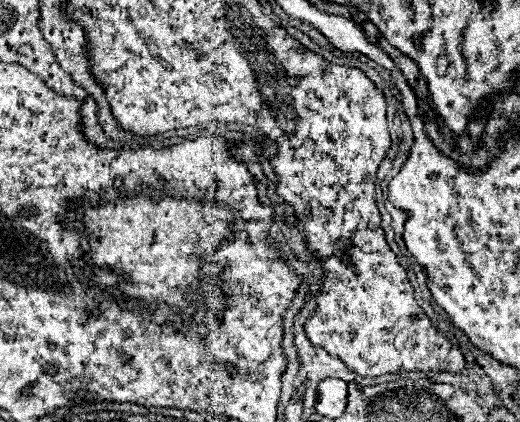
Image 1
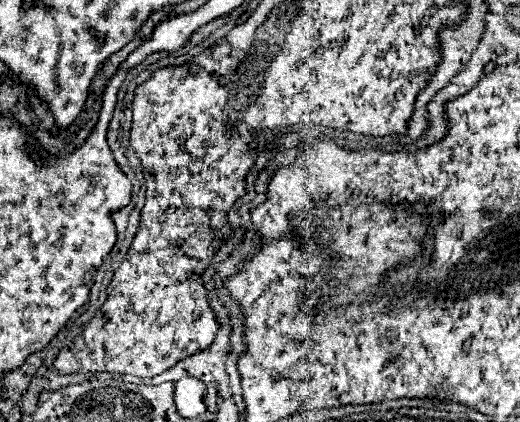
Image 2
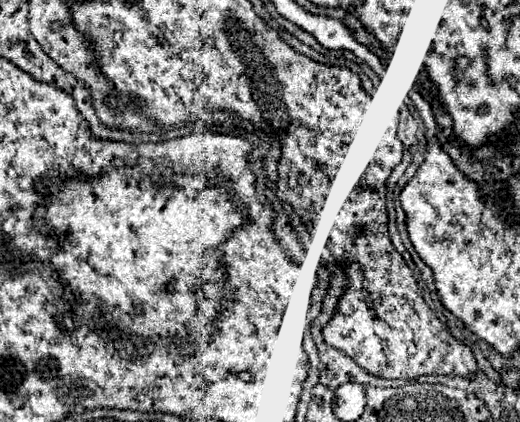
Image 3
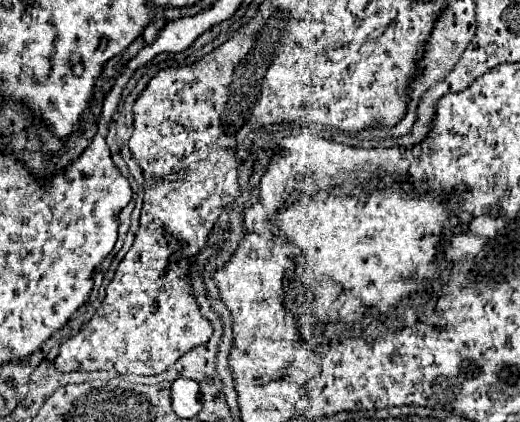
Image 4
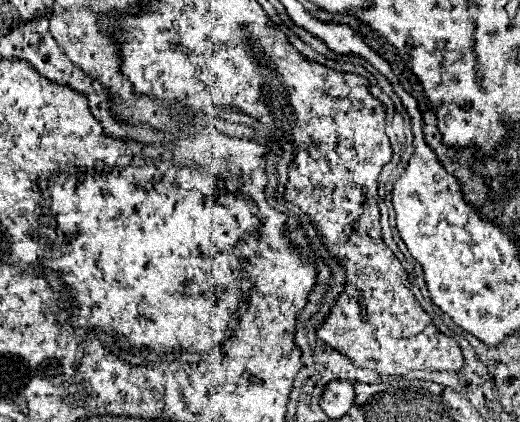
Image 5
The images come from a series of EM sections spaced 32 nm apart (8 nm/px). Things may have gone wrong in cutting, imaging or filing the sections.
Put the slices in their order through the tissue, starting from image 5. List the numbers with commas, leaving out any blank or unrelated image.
5, 3, 4, 1, 2

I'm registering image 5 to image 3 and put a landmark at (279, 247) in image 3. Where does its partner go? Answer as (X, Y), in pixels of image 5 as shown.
(285, 249)

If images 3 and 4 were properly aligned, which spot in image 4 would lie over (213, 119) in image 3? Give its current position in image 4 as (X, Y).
(297, 122)

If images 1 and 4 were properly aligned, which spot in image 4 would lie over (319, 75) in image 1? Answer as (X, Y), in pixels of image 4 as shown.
(200, 75)

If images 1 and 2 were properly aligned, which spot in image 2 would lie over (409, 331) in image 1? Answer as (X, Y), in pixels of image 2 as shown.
(110, 331)

